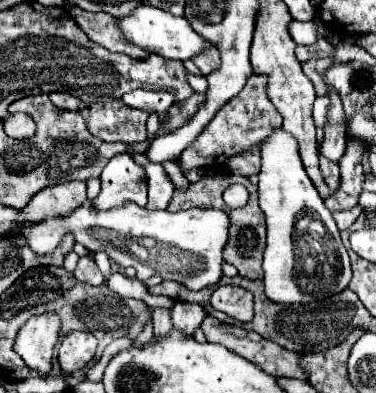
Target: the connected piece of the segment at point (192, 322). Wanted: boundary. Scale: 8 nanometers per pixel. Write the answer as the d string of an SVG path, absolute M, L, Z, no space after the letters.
M176 301L176 305L172 307L172 323L176 329L184 331L186 335L192 335L200 327L204 317L206 317L206 311L196 303Z

